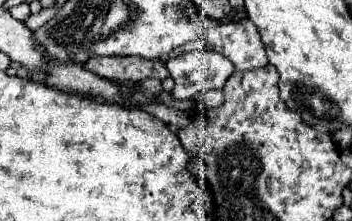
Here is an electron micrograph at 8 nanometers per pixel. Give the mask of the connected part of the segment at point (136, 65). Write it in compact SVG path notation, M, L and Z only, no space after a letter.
M107 56L107 58L91 58L83 64L89 72L107 78L111 82L141 82L145 78L169 78L169 70L161 60L143 60L143 58L119 58L119 56Z

